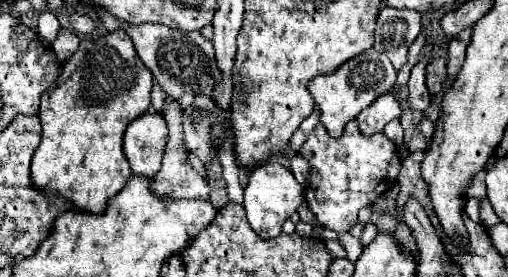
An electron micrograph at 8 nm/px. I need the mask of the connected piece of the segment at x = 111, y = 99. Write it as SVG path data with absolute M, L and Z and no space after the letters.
M108 33L96 39L82 39L80 49L62 65L58 81L42 95L40 123L42 141L30 163L32 185L44 195L66 197L74 209L84 213L104 213L108 201L120 193L130 179L130 165L122 151L122 137L136 117L150 109L152 73L140 63L140 57L132 47L118 47L116 33Z

